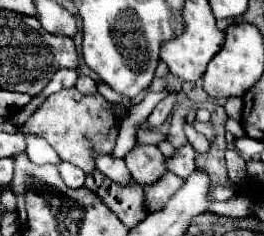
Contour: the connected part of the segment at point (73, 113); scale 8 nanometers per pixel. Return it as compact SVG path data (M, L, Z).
M70 88L50 94L44 104L36 108L34 114L26 120L26 126L22 130L40 134L62 160L76 164L84 172L92 172L94 160L88 146L92 144L98 152L112 152L112 146L116 146L116 134L120 132L120 118L114 112L114 104L104 96L84 96L76 88Z

